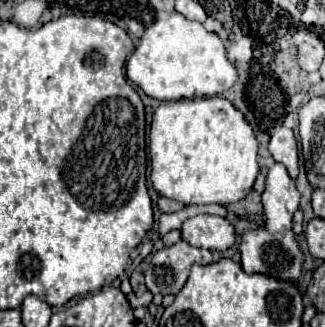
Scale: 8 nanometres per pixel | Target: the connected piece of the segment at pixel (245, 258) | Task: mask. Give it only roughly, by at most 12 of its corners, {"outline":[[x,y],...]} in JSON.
{"outline":[[282,163],[266,165],[266,225],[242,235],[246,273],[298,283],[304,255],[292,233],[300,205]]}

